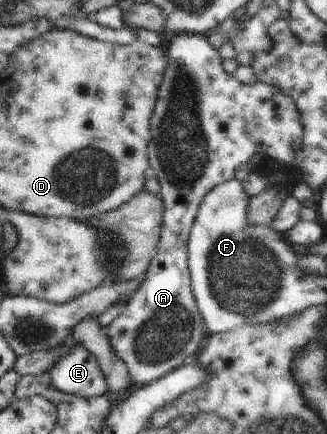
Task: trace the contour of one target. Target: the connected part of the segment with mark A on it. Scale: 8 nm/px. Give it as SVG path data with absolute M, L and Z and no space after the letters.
M180 33L180 35L173 37L171 43L169 43L169 47L167 47L167 66L165 67L163 80L161 81L161 86L159 87L155 110L153 111L153 115L151 115L151 124L149 125L150 141L147 151L150 169L153 171L153 175L155 175L157 181L159 181L160 196L162 197L165 207L161 225L160 241L157 245L155 257L153 257L149 268L144 274L143 282L139 285L139 290L126 302L126 306L123 308L121 315L119 315L106 330L106 335L109 337L109 341L111 341L113 352L126 364L129 377L131 377L132 382L135 384L152 383L153 381L168 375L171 371L182 367L199 353L199 343L201 343L201 339L203 339L205 335L209 335L203 321L203 317L200 315L199 309L197 308L195 297L192 293L187 251L189 233L202 200L207 196L207 193L212 191L216 186L219 186L221 183L225 183L225 181L234 179L235 170L241 164L247 162L249 163L249 159L251 159L255 153L266 154L273 161L276 161L279 164L287 165L293 163L293 159L295 159L297 151L301 149L301 145L303 144L305 131L302 118L295 101L287 97L285 93L281 93L281 91L279 91L277 87L273 87L273 85L265 84L261 81L257 81L254 85L245 85L241 83L239 79L233 77L233 74L225 72L222 67L222 62L223 60L219 51L217 49L213 49L211 43L209 43L205 36L198 35L197 33Z

